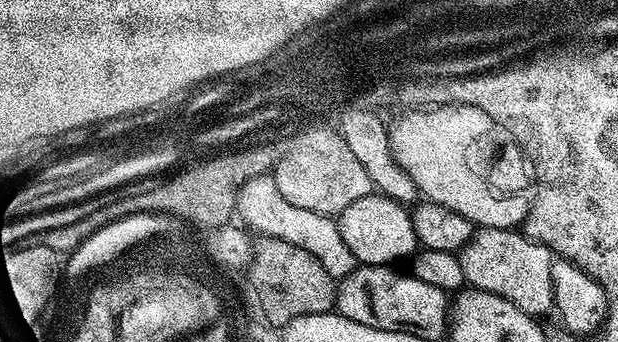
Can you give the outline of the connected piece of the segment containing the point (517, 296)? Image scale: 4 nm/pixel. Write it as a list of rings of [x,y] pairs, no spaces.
[[[479,228],[460,254],[466,285],[508,299],[533,317],[553,310],[551,263],[554,254],[546,245],[526,237],[523,232],[504,228]]]

